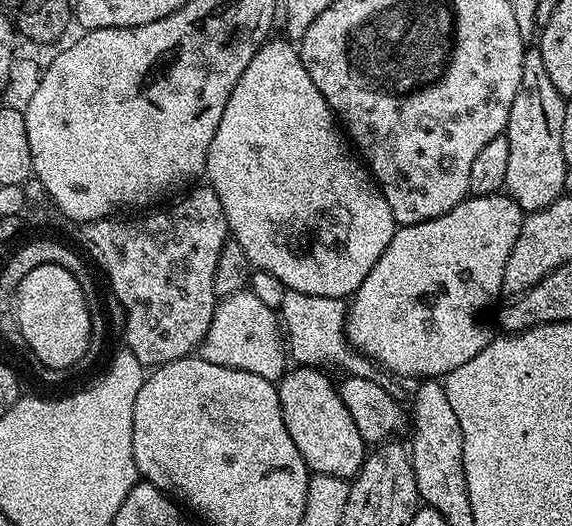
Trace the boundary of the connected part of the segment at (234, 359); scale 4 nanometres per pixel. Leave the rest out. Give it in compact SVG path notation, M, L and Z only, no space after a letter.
M248 290L221 297L215 303L212 326L208 326L208 334L202 339L200 355L216 366L248 370L248 374L260 374L260 378L275 382L281 380L288 371L288 349L279 313L264 306Z

